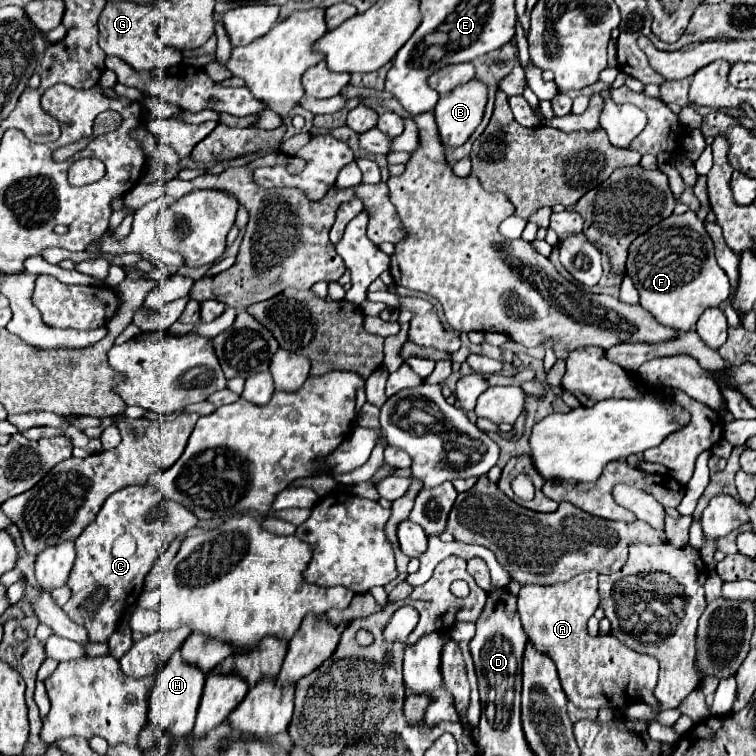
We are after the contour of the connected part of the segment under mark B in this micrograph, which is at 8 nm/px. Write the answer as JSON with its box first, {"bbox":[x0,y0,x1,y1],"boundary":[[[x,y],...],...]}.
{"bbox":[435,80,487,148],"boundary":[[[469,80],[439,98],[435,106],[435,120],[443,146],[457,148],[465,144],[465,140],[481,124],[485,104],[487,84],[481,80]]]}

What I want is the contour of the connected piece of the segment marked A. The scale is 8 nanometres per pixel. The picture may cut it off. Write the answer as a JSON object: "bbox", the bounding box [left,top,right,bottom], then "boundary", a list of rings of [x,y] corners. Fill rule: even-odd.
{"bbox":[519,572,658,708],"boundary":[[[583,572],[567,582],[551,586],[525,584],[519,590],[519,614],[523,630],[537,652],[545,652],[557,666],[559,680],[567,700],[577,708],[617,708],[629,704],[631,694],[637,688],[653,690],[658,679],[658,662],[646,654],[640,654],[621,644],[611,636],[591,638],[587,634],[589,612],[597,610],[597,572]],[[603,694],[611,694],[605,698]]]}

